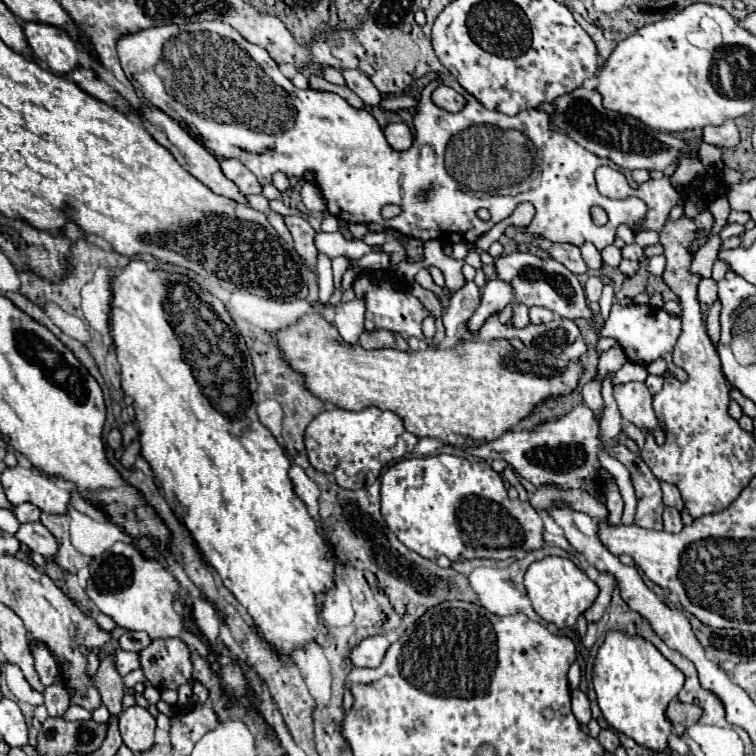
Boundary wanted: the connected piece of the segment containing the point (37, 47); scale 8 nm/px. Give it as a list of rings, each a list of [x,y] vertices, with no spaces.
[[[24,24],[24,34],[26,34],[26,40],[28,40],[34,56],[38,60],[46,62],[50,70],[54,70],[58,74],[66,74],[78,66],[78,52],[66,30],[54,28],[52,24]]]

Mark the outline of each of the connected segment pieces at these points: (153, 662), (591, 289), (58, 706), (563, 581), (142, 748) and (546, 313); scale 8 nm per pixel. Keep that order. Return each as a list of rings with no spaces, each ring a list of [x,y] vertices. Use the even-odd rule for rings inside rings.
[[[166,638],[166,640],[152,640],[150,648],[144,648],[140,652],[140,670],[144,672],[146,680],[150,680],[150,684],[156,690],[176,690],[182,684],[190,682],[192,678],[192,660],[190,660],[190,650],[188,646],[180,640],[180,638]]]
[[[590,276],[588,278],[588,282],[586,282],[586,286],[584,286],[584,290],[586,290],[586,298],[590,300],[590,302],[598,302],[600,300],[600,294],[602,294],[602,280],[600,278],[596,278],[596,276]]]
[[[50,684],[46,686],[44,694],[44,706],[48,708],[50,716],[62,716],[66,712],[66,708],[70,706],[70,696],[66,692],[66,688],[62,688],[62,684]]]
[[[546,556],[538,562],[532,562],[526,576],[524,586],[528,598],[532,600],[534,610],[546,620],[556,624],[558,628],[572,628],[576,620],[594,604],[598,596],[598,584],[586,576],[582,568],[578,568],[572,560],[560,556]]]
[[[130,706],[120,714],[120,734],[132,752],[146,752],[154,744],[154,716],[140,706]]]
[[[540,306],[530,308],[530,322],[532,324],[546,324],[546,322],[552,320],[552,316],[554,314],[550,310],[546,310],[546,308],[540,308]]]

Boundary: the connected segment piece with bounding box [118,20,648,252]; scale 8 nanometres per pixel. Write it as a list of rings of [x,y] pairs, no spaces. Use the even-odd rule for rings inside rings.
[[[194,22],[194,24],[164,24],[156,28],[142,30],[138,34],[126,34],[118,40],[118,56],[122,62],[122,70],[126,78],[140,88],[144,98],[152,102],[156,108],[166,112],[172,120],[176,120],[190,136],[194,136],[202,146],[212,150],[216,156],[222,158],[238,158],[250,168],[260,184],[270,184],[274,172],[284,172],[288,176],[302,178],[306,170],[316,172],[316,184],[320,186],[330,214],[344,222],[378,222],[384,228],[394,228],[404,236],[420,238],[420,240],[438,240],[438,242],[464,242],[472,244],[482,234],[486,234],[492,226],[502,222],[512,214],[512,210],[520,202],[530,202],[536,208],[534,220],[524,228],[524,234],[544,238],[552,244],[574,244],[582,246],[584,242],[592,242],[598,252],[610,246],[616,238],[616,228],[626,224],[636,232],[638,220],[644,220],[648,208],[640,198],[624,198],[612,200],[600,196],[594,182],[594,170],[608,164],[610,160],[602,160],[594,156],[590,150],[582,148],[578,142],[570,140],[564,132],[556,132],[550,128],[550,116],[544,110],[522,110],[518,116],[504,116],[500,112],[486,110],[474,96],[470,96],[454,76],[446,76],[444,80],[432,80],[422,90],[422,98],[418,102],[417,114],[413,118],[414,140],[412,146],[404,152],[394,150],[386,138],[382,128],[378,126],[376,118],[366,110],[352,108],[344,98],[332,92],[318,92],[318,90],[300,90],[296,88],[278,68],[278,64],[270,58],[270,54],[234,30],[230,24],[224,22]],[[436,86],[456,86],[466,98],[464,110],[458,114],[448,114],[430,100],[430,94]],[[490,120],[514,120],[514,136],[504,138],[496,134],[484,136],[484,142],[478,142],[474,154],[462,156],[456,168],[456,180],[446,172],[442,160],[438,160],[438,148],[446,148],[450,138],[474,124],[490,124],[502,128],[500,122]],[[266,150],[272,150],[272,160],[260,160],[258,156]],[[398,204],[402,206],[402,214],[396,220],[384,220],[380,216],[382,206]],[[602,206],[608,212],[610,222],[606,226],[594,226],[590,218],[590,208]],[[478,208],[490,210],[490,222],[482,222],[476,216]]]

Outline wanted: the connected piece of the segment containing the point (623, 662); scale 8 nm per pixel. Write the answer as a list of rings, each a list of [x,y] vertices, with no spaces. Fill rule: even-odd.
[[[608,632],[604,644],[598,650],[592,684],[600,710],[614,730],[626,734],[648,750],[670,750],[668,738],[672,734],[672,722],[666,716],[666,708],[682,690],[684,674],[674,664],[670,664],[650,642],[624,632]]]

